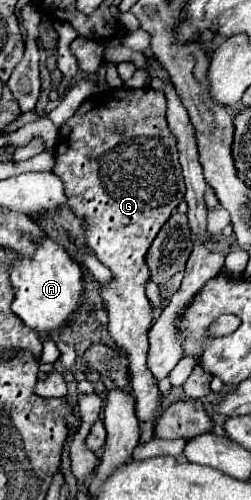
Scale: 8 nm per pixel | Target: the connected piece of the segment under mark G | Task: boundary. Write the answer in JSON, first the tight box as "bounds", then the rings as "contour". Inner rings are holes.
{"bounds":[53,88,185,442],"contour":[[[109,88],[101,94],[87,98],[77,112],[59,128],[57,144],[55,144],[55,168],[53,174],[61,178],[65,184],[65,196],[69,206],[77,218],[85,220],[85,244],[89,250],[95,252],[99,262],[103,262],[113,278],[109,284],[101,284],[101,298],[103,306],[109,316],[109,336],[115,344],[129,356],[129,372],[131,372],[131,394],[135,398],[137,418],[141,422],[141,442],[153,438],[153,422],[161,412],[161,392],[153,384],[153,374],[145,370],[145,354],[149,350],[147,334],[153,324],[153,308],[145,296],[145,282],[149,278],[149,270],[145,266],[145,256],[151,248],[153,238],[167,222],[171,212],[185,196],[181,164],[177,158],[177,144],[175,138],[169,134],[167,120],[167,98],[161,90],[141,88],[141,90],[127,90],[127,88]],[[123,124],[123,134],[113,134],[113,128]]]}

